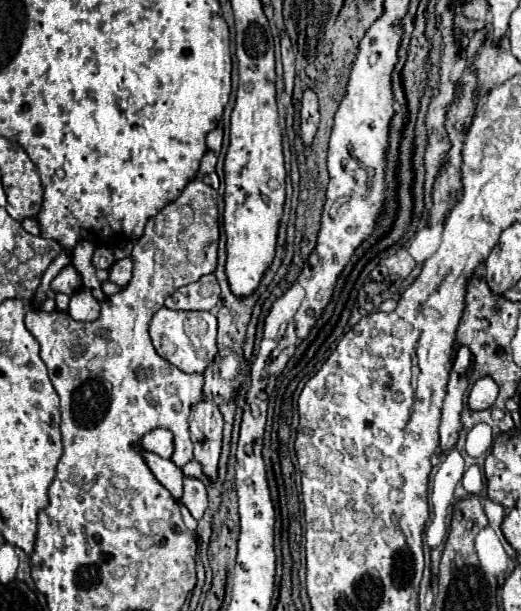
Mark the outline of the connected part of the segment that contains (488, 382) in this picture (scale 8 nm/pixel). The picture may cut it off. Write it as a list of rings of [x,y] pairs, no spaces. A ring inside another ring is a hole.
[[[482,376],[474,382],[470,396],[468,396],[468,408],[470,410],[488,410],[494,406],[498,396],[498,384],[492,376]]]

